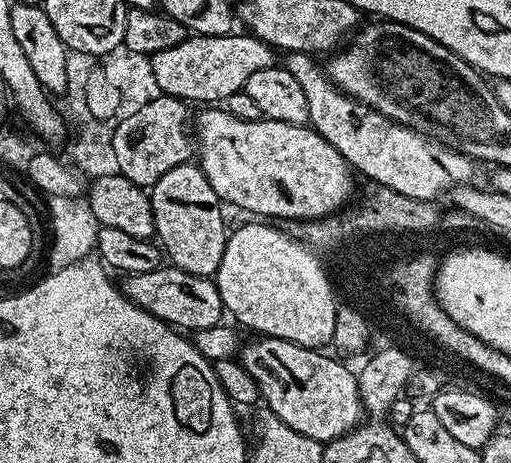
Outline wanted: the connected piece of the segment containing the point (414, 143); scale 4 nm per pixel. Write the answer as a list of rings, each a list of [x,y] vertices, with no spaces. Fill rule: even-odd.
[[[289,51],[282,56],[281,66],[301,85],[305,102],[309,105],[309,123],[316,133],[325,137],[341,157],[351,166],[352,172],[372,179],[372,184],[388,187],[405,197],[438,200],[456,187],[472,182],[476,164],[468,157],[447,147],[444,143],[414,131],[385,117],[377,109],[346,95],[318,63],[314,54],[305,51]]]

